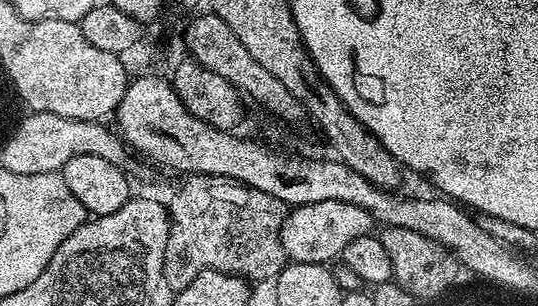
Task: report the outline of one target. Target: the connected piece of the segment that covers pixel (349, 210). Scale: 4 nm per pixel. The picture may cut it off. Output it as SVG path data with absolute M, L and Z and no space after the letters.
M321 200L317 204L296 206L288 213L281 228L281 244L284 255L292 262L331 264L342 255L349 240L370 234L372 230L373 220L365 208L341 204L341 200Z

